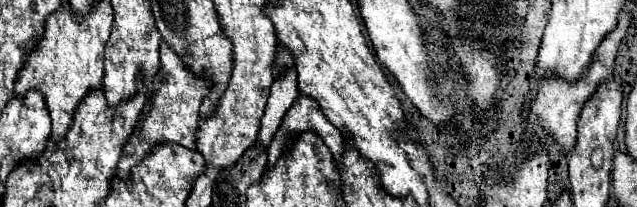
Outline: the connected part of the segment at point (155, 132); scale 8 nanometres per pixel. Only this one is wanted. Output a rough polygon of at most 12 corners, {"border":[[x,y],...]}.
{"border":[[167,42],[117,174],[159,142],[193,148],[211,82]]}

